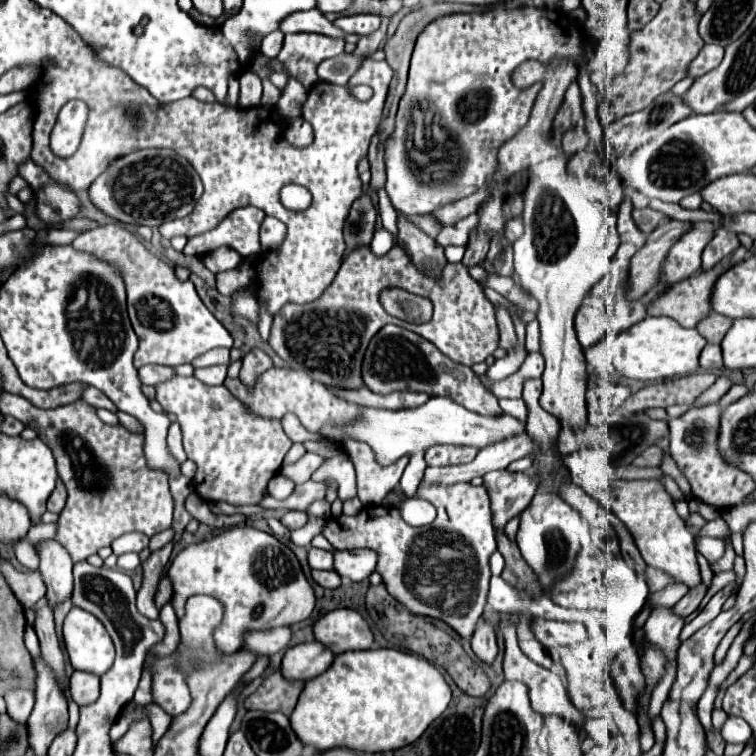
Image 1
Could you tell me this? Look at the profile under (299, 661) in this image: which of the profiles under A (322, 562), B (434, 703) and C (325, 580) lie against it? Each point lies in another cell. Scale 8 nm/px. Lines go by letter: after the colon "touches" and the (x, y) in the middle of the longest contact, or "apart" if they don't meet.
A: apart
B: touches (321, 672)
C: apart

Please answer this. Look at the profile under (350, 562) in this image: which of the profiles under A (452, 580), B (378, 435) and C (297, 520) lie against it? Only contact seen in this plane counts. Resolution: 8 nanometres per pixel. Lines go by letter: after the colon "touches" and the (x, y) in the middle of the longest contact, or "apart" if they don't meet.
A: touches (362, 548)
B: apart
C: apart

